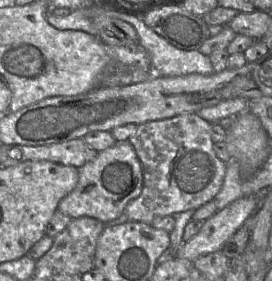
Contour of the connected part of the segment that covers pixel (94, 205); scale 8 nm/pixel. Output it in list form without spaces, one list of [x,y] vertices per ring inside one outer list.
[[[129,141],[116,142],[79,168],[76,187],[59,202],[57,210],[72,219],[88,216],[108,223],[119,218],[127,204],[140,196],[142,189],[143,172],[134,147]]]

